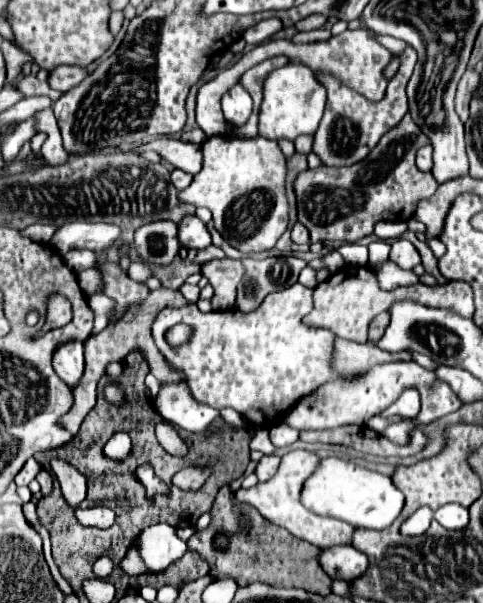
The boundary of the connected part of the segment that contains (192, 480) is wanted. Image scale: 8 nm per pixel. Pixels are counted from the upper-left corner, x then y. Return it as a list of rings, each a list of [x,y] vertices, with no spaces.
[[[184,468],[174,476],[174,486],[180,486],[184,490],[198,490],[206,478],[206,468]]]

